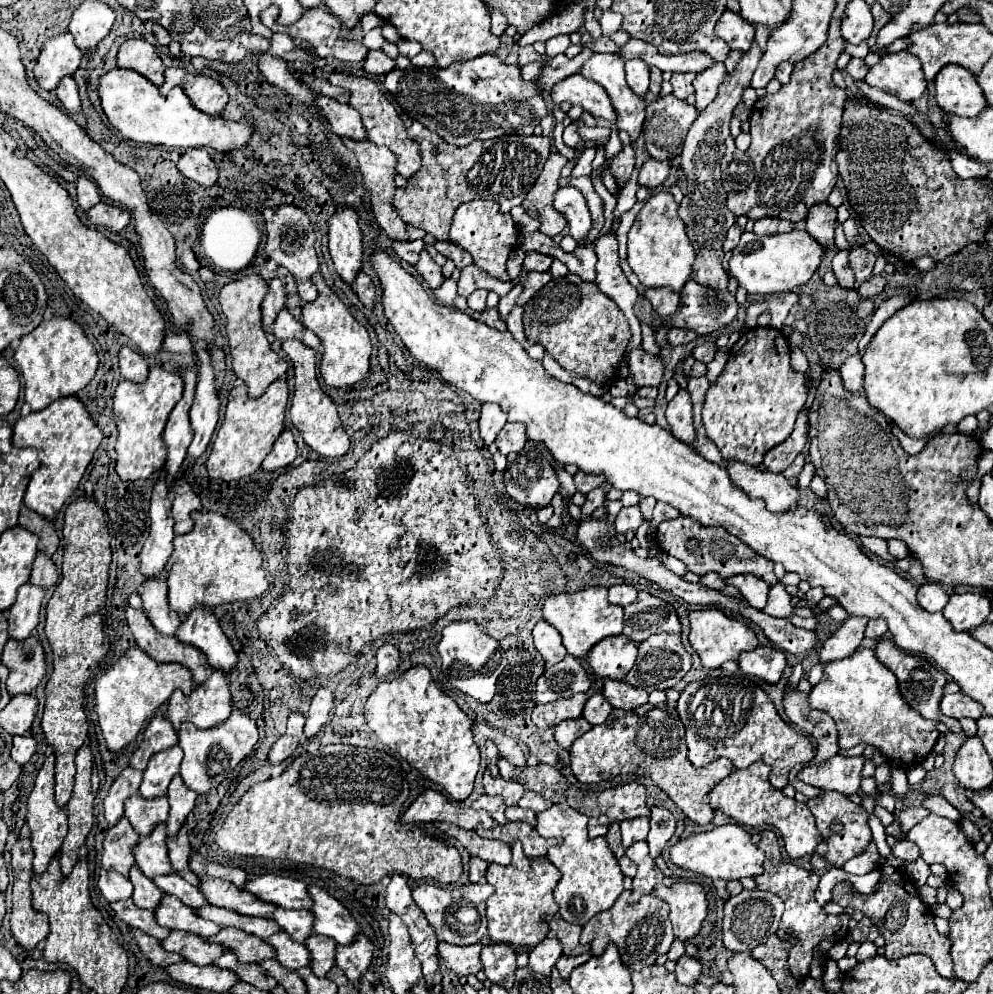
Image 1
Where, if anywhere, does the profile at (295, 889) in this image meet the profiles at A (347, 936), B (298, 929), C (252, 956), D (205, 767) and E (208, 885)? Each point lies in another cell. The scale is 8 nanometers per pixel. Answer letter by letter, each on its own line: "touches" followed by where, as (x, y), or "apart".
A: touches (310, 897)
B: touches (292, 909)
C: apart
D: apart
E: touches (257, 897)

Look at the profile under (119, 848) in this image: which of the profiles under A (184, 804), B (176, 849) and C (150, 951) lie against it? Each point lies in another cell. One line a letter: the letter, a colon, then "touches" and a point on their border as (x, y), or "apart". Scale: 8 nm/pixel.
A: apart
B: apart
C: apart

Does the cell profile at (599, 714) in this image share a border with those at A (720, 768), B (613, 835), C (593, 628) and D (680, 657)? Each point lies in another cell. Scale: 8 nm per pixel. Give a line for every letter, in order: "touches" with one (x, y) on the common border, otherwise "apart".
A: touches (605, 719)
B: apart
C: apart
D: apart

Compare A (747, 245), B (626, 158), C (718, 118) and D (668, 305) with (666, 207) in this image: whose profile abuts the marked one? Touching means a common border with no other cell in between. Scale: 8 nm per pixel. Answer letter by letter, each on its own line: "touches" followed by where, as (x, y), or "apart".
A: apart
B: apart
C: touches (688, 237)
D: touches (663, 286)

